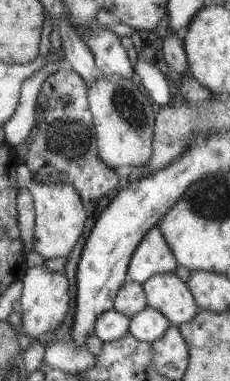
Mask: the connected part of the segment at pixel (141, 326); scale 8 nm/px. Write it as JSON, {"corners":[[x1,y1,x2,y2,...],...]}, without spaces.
{"corners":[[147,306,130,318,129,332,139,339,153,343,165,335,165,331,172,327,169,318,157,309]]}

